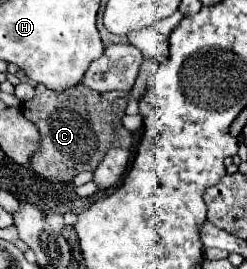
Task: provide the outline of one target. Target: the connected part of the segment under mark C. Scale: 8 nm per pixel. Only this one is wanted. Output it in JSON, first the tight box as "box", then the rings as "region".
{"box":[23,85,131,183],"region":[[[37,85],[35,87],[35,97],[31,101],[23,103],[23,115],[33,121],[39,127],[41,133],[41,145],[43,151],[37,153],[31,159],[31,169],[51,181],[51,183],[59,183],[59,181],[71,181],[77,173],[81,171],[95,171],[95,167],[101,163],[101,159],[105,157],[105,153],[111,147],[131,147],[131,133],[123,127],[121,119],[125,115],[125,107],[127,107],[127,99],[117,99],[117,101],[103,101],[99,97],[97,91],[91,89],[83,89],[83,87],[73,87],[67,93],[57,93],[47,89],[45,85]]]}

